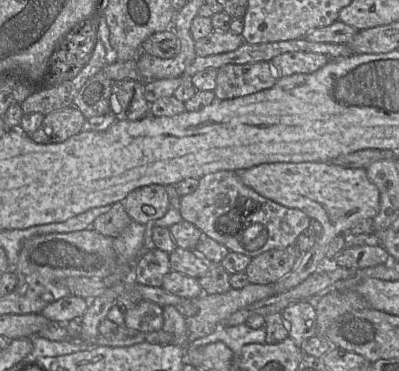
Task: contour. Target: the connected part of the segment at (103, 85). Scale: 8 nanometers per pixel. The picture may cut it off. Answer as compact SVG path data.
M102 71L86 81L72 101L86 119L108 113L108 99L114 81Z

